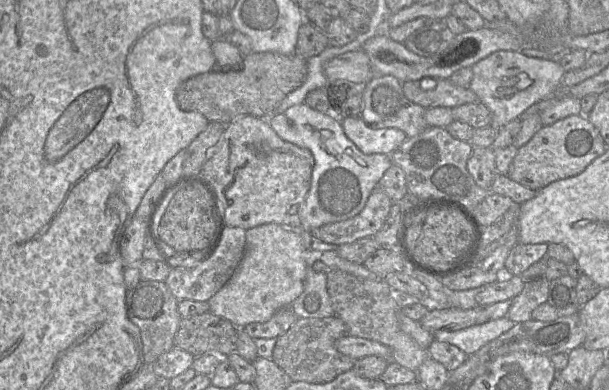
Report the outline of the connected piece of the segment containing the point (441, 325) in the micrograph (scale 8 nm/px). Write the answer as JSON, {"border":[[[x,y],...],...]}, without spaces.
{"border":[[[484,307],[460,309],[435,308],[420,320],[421,326],[430,331],[457,331],[486,322]]]}

